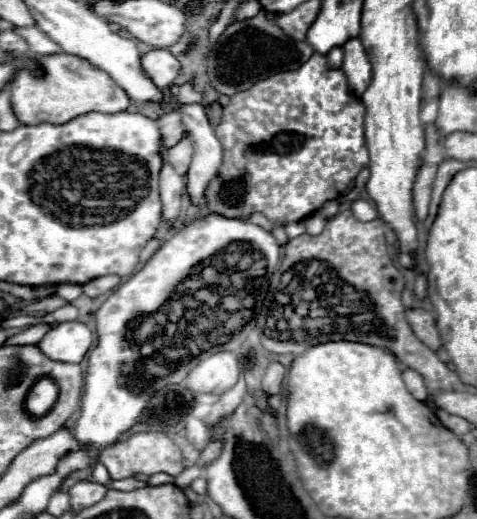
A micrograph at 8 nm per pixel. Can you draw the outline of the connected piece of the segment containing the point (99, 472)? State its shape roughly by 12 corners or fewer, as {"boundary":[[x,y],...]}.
{"boundary":[[101,463],[95,465],[87,481],[101,485],[111,483],[109,473]]}

